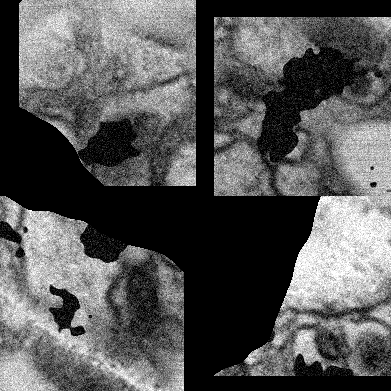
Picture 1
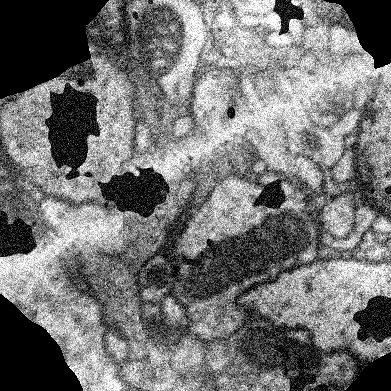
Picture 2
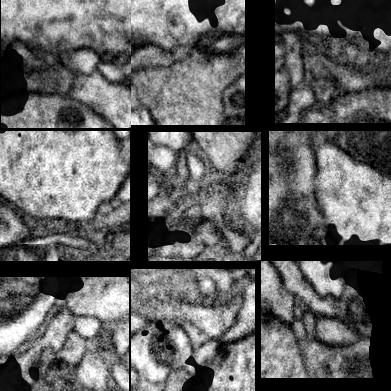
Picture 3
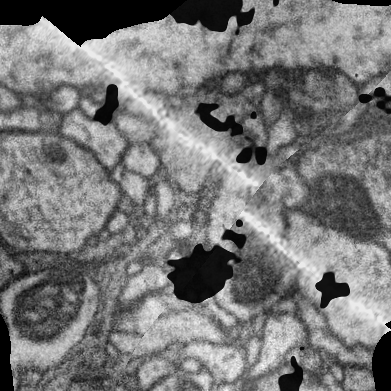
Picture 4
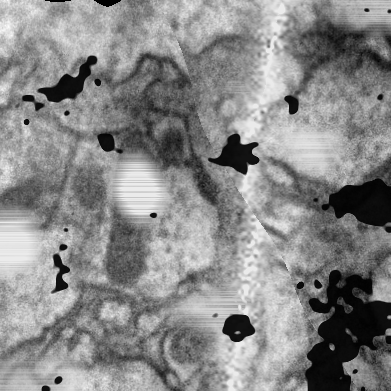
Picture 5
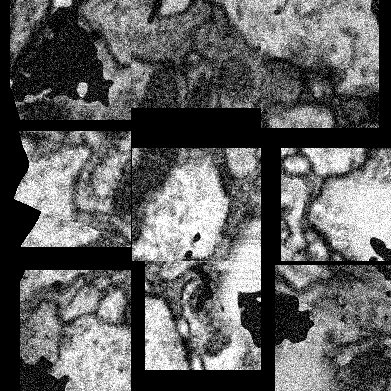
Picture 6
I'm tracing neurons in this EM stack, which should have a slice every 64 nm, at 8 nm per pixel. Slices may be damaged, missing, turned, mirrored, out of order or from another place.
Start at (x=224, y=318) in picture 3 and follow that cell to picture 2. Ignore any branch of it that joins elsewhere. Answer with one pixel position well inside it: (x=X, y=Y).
(x=324, y=146)

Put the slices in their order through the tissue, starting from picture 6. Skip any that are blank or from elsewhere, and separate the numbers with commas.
6, 5, 1, 2, 4, 3

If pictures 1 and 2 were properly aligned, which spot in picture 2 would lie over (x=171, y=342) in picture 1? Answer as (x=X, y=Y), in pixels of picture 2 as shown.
(x=235, y=367)

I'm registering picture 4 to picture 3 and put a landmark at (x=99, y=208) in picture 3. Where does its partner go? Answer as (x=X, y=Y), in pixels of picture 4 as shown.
(x=89, y=239)

